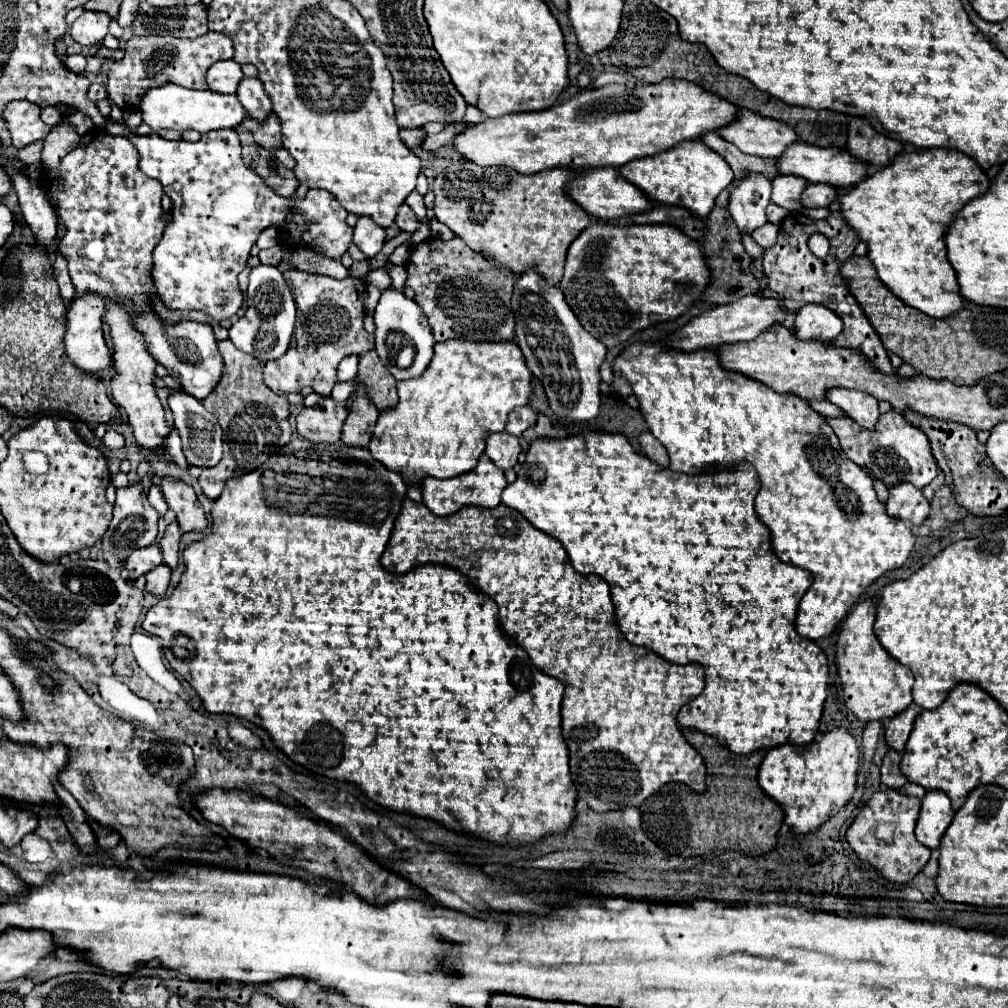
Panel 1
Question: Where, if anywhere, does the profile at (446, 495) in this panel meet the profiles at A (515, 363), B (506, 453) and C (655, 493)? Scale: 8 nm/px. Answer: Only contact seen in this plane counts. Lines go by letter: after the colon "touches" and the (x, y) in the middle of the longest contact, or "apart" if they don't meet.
A: touches (453, 476)
B: touches (493, 462)
C: touches (502, 493)

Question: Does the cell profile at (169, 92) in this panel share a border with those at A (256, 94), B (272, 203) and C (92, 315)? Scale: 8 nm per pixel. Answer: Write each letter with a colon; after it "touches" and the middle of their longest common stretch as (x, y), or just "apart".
A: touches (241, 104)
B: touches (217, 129)
C: apart

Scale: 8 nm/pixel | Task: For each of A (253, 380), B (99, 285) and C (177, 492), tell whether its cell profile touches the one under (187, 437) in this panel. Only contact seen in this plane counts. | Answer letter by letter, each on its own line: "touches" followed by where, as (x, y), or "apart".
A: touches (222, 434)
B: touches (190, 394)
C: apart

